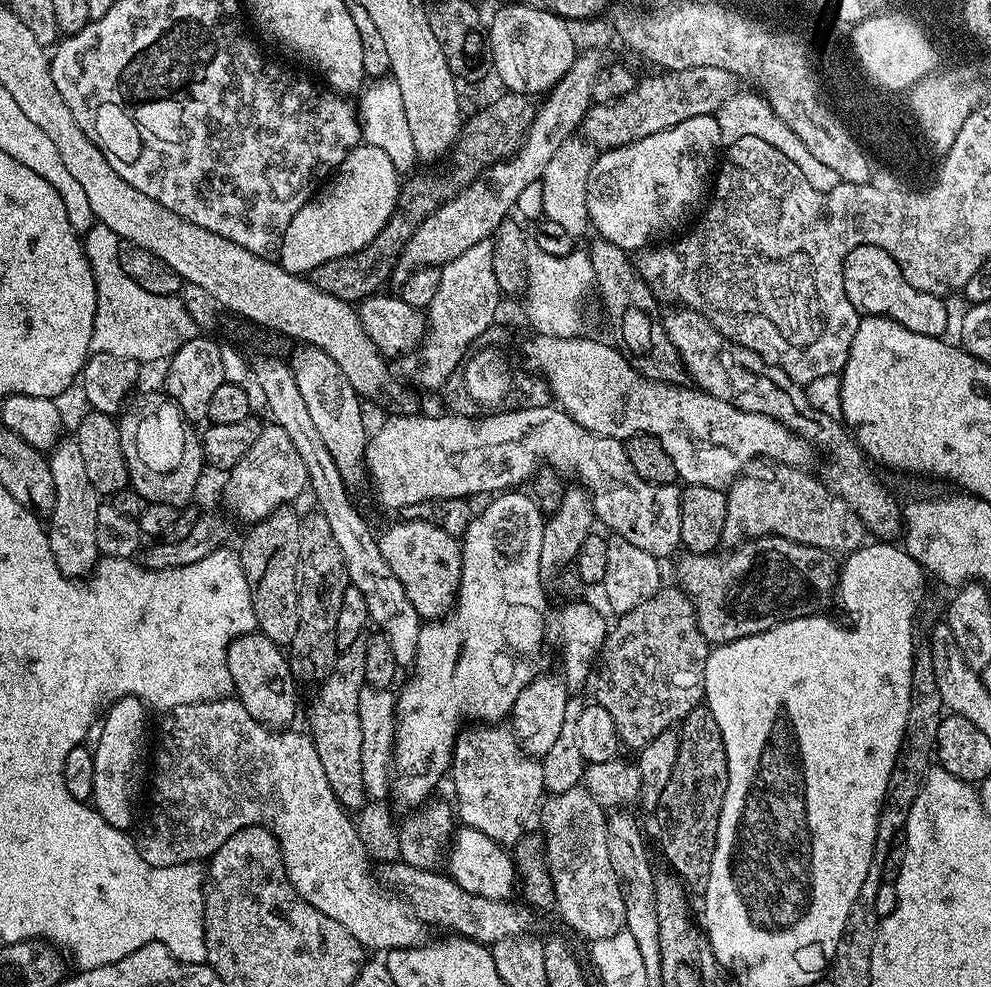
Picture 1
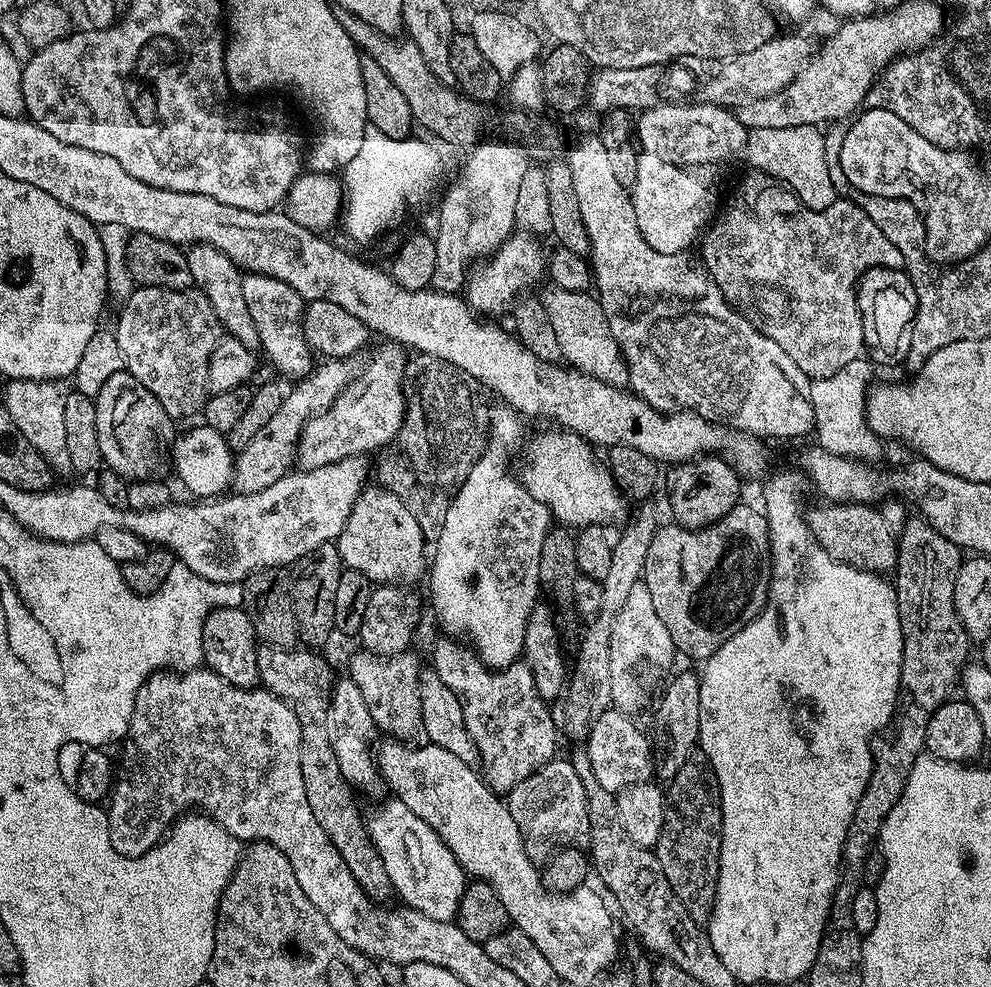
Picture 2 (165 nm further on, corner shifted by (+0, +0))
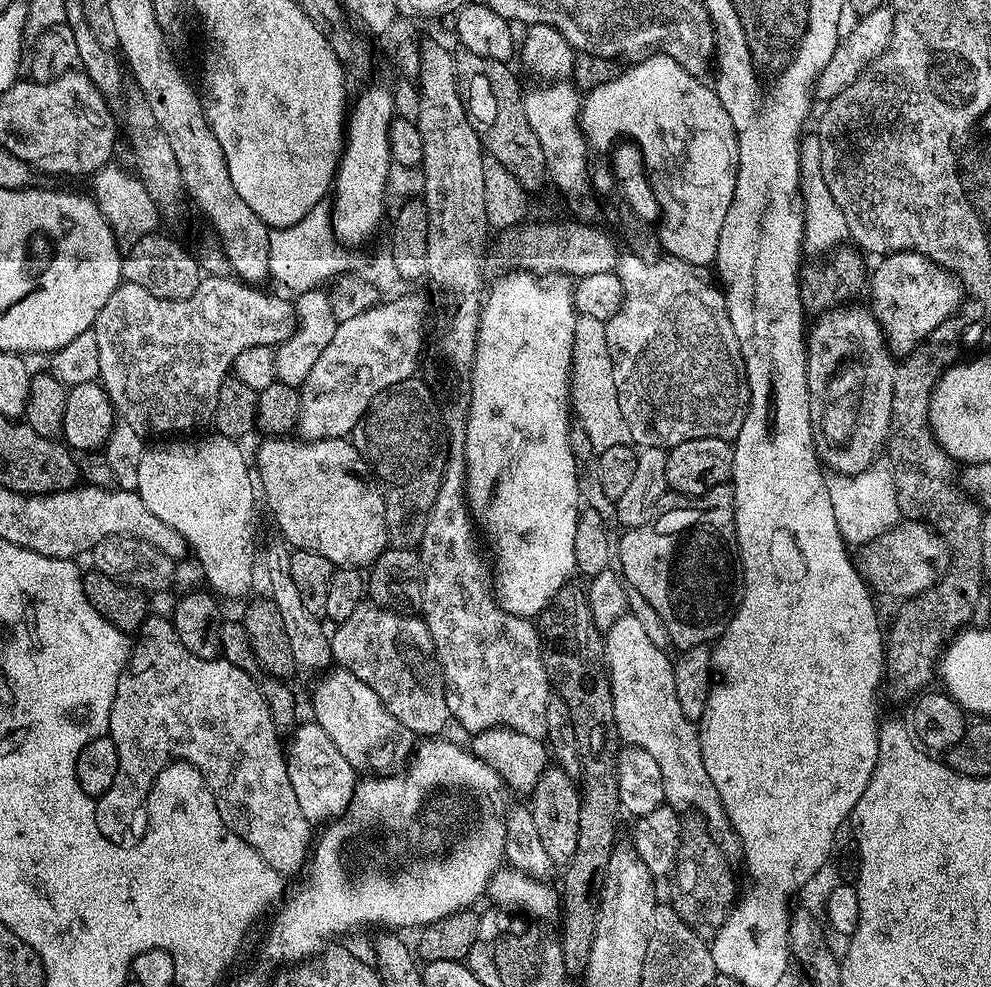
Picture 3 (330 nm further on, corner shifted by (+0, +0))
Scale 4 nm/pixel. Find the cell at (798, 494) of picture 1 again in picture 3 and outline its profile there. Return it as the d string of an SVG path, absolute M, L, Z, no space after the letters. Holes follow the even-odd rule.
M904 520L889 532L875 536L859 552L858 571L864 577L864 583L873 593L897 596L900 602L921 596L927 588L933 588L947 572L950 559L943 538L917 520Z

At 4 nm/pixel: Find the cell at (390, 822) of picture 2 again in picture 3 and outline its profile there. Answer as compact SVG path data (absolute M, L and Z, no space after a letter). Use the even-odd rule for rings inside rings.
M315 722L304 724L292 736L292 745L286 748L288 773L294 786L294 794L298 798L298 806L302 806L302 814L310 822L316 820L331 821L348 811L352 803L352 795L358 783L357 769L346 758L342 758L342 750L330 742L326 730Z

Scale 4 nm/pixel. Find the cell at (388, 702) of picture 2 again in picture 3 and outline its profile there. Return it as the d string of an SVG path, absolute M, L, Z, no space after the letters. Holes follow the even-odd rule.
M365 602L350 614L341 624L335 625L331 633L332 659L341 668L347 668L374 694L378 694L380 701L410 730L420 738L436 738L447 724L450 724L448 707L446 706L446 690L444 689L444 670L440 666L440 660L436 656L436 647L430 638L430 630L424 624L423 619L416 614L405 614L400 610L382 608L379 604Z

